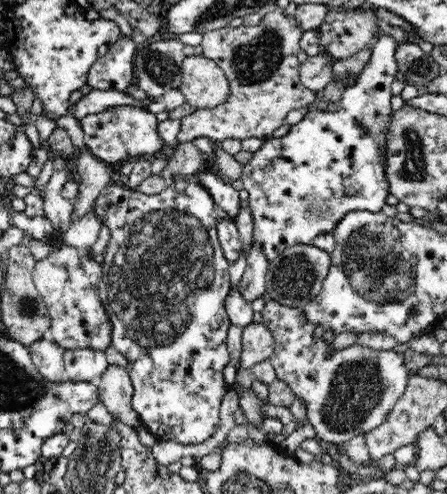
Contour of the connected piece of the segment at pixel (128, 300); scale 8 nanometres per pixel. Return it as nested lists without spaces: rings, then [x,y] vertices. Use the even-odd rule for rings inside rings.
[[[184,180],[173,181],[167,188],[153,195],[147,195],[138,189],[117,186],[112,184],[105,187],[96,197],[96,214],[102,225],[109,227],[111,238],[104,249],[104,261],[102,262],[102,280],[98,285],[98,294],[105,311],[108,313],[112,325],[111,344],[119,351],[118,359],[123,362],[128,370],[134,394],[132,395],[132,408],[138,413],[139,419],[149,433],[159,440],[176,441],[181,445],[200,444],[207,441],[219,427],[219,409],[221,399],[227,393],[229,387],[223,378],[223,369],[229,365],[229,355],[226,337],[231,325],[229,316],[226,314],[225,298],[230,291],[230,262],[223,253],[216,227],[220,219],[217,211],[219,206],[209,195],[207,189],[197,182],[186,182]]]

